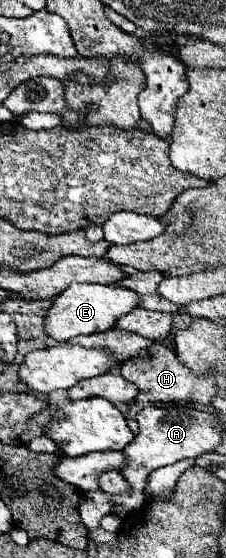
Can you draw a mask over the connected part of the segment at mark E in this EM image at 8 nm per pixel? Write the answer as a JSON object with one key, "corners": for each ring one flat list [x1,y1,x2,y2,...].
{"corners":[[71,284,63,294,53,298,53,306,43,318,43,326,49,338,55,342,67,342,79,334,97,334,113,328,113,320,133,310,139,302,137,292,121,286,101,286,101,284]]}

